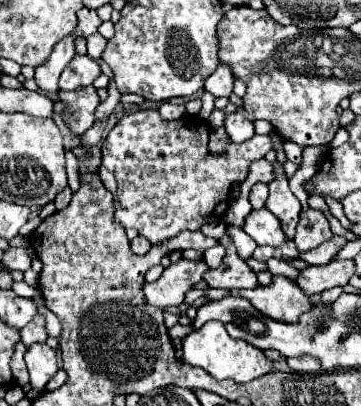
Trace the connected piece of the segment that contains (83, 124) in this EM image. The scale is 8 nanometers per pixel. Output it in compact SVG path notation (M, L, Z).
M90 85L74 91L58 91L58 97L66 103L64 123L70 127L72 135L80 137L94 123L94 109L100 103L96 89Z

